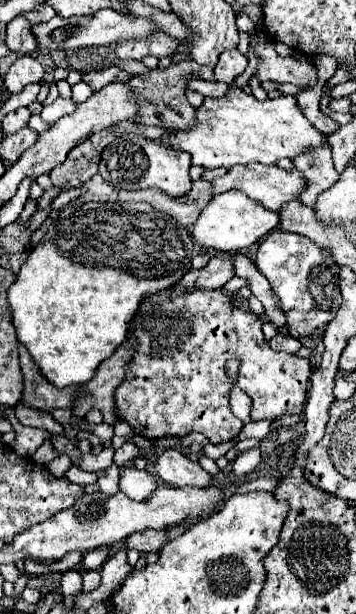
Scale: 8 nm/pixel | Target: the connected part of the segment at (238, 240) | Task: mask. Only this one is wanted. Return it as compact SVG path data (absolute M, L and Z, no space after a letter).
M230 190L214 196L204 206L198 220L192 226L192 238L198 244L198 248L220 250L220 252L240 252L242 248L252 246L270 230L274 230L278 226L278 220L280 220L278 212L272 212L262 204L258 204L256 200L250 200L244 192Z

